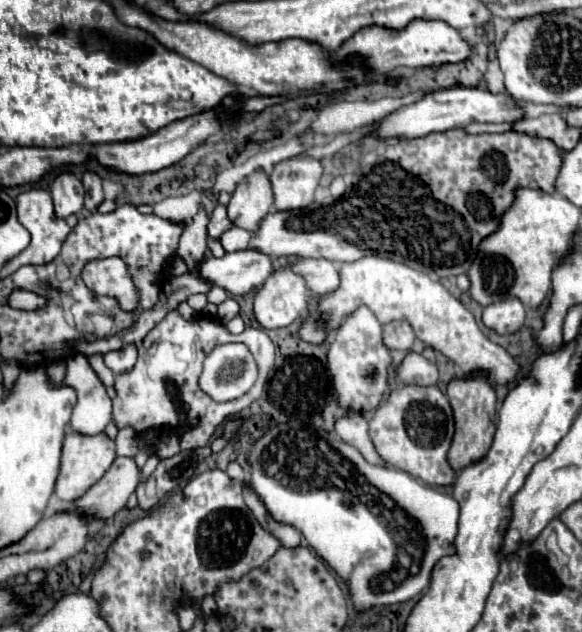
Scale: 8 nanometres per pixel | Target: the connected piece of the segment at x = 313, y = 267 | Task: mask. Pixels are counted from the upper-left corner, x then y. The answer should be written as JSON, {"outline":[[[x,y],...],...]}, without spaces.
{"outline":[[[294,259],[286,263],[294,273],[298,273],[304,281],[306,287],[316,293],[324,295],[338,285],[338,269],[336,263],[326,261],[326,259]]]}

